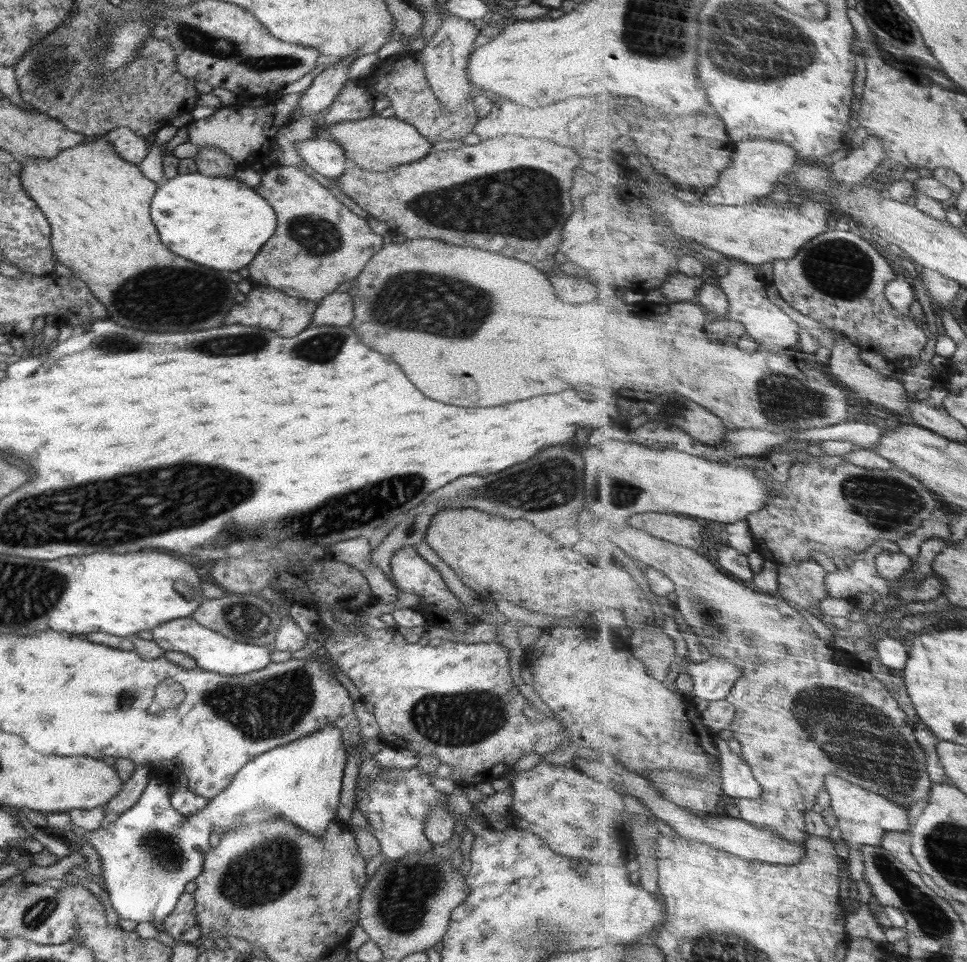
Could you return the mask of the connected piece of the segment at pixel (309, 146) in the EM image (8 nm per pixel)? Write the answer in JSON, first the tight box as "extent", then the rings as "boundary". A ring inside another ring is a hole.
{"extent":[297,135,346,178],"boundary":[[[315,135],[297,144],[302,160],[326,178],[340,178],[346,172],[344,149],[333,140]]]}

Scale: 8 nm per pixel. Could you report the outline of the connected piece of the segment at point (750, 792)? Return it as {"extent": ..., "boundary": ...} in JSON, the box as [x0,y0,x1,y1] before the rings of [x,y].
{"extent":[718,741,764,799],"boundary":[[[720,741],[718,746],[722,754],[725,793],[736,799],[761,798],[764,795],[764,786],[756,778],[750,763],[743,756],[734,754],[728,742]]]}

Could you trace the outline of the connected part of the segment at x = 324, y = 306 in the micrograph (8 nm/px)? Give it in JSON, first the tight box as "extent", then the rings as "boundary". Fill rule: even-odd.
{"extent":[313,292,354,326],"boundary":[[[332,292],[318,302],[313,325],[349,326],[354,318],[354,301],[347,292]]]}

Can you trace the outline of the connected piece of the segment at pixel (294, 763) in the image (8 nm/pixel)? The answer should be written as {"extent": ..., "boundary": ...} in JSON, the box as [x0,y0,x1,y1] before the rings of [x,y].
{"extent":[49,725,347,923],"boundary":[[[326,725],[316,733],[290,742],[288,745],[278,746],[246,763],[234,775],[230,786],[216,797],[212,797],[196,814],[181,815],[169,802],[168,785],[154,777],[135,806],[119,815],[116,821],[105,822],[100,828],[82,835],[71,830],[50,827],[53,833],[49,835],[64,842],[68,840],[69,843],[76,837],[84,837],[94,847],[102,865],[100,879],[106,885],[112,908],[119,918],[138,923],[163,921],[175,909],[175,904],[184,892],[184,886],[191,880],[194,881],[202,872],[204,858],[211,848],[208,838],[214,830],[222,834],[227,830],[236,830],[241,824],[285,818],[312,836],[324,836],[328,825],[336,820],[336,809],[341,804],[340,794],[346,763],[347,751],[342,743],[342,731],[332,725]]]}

